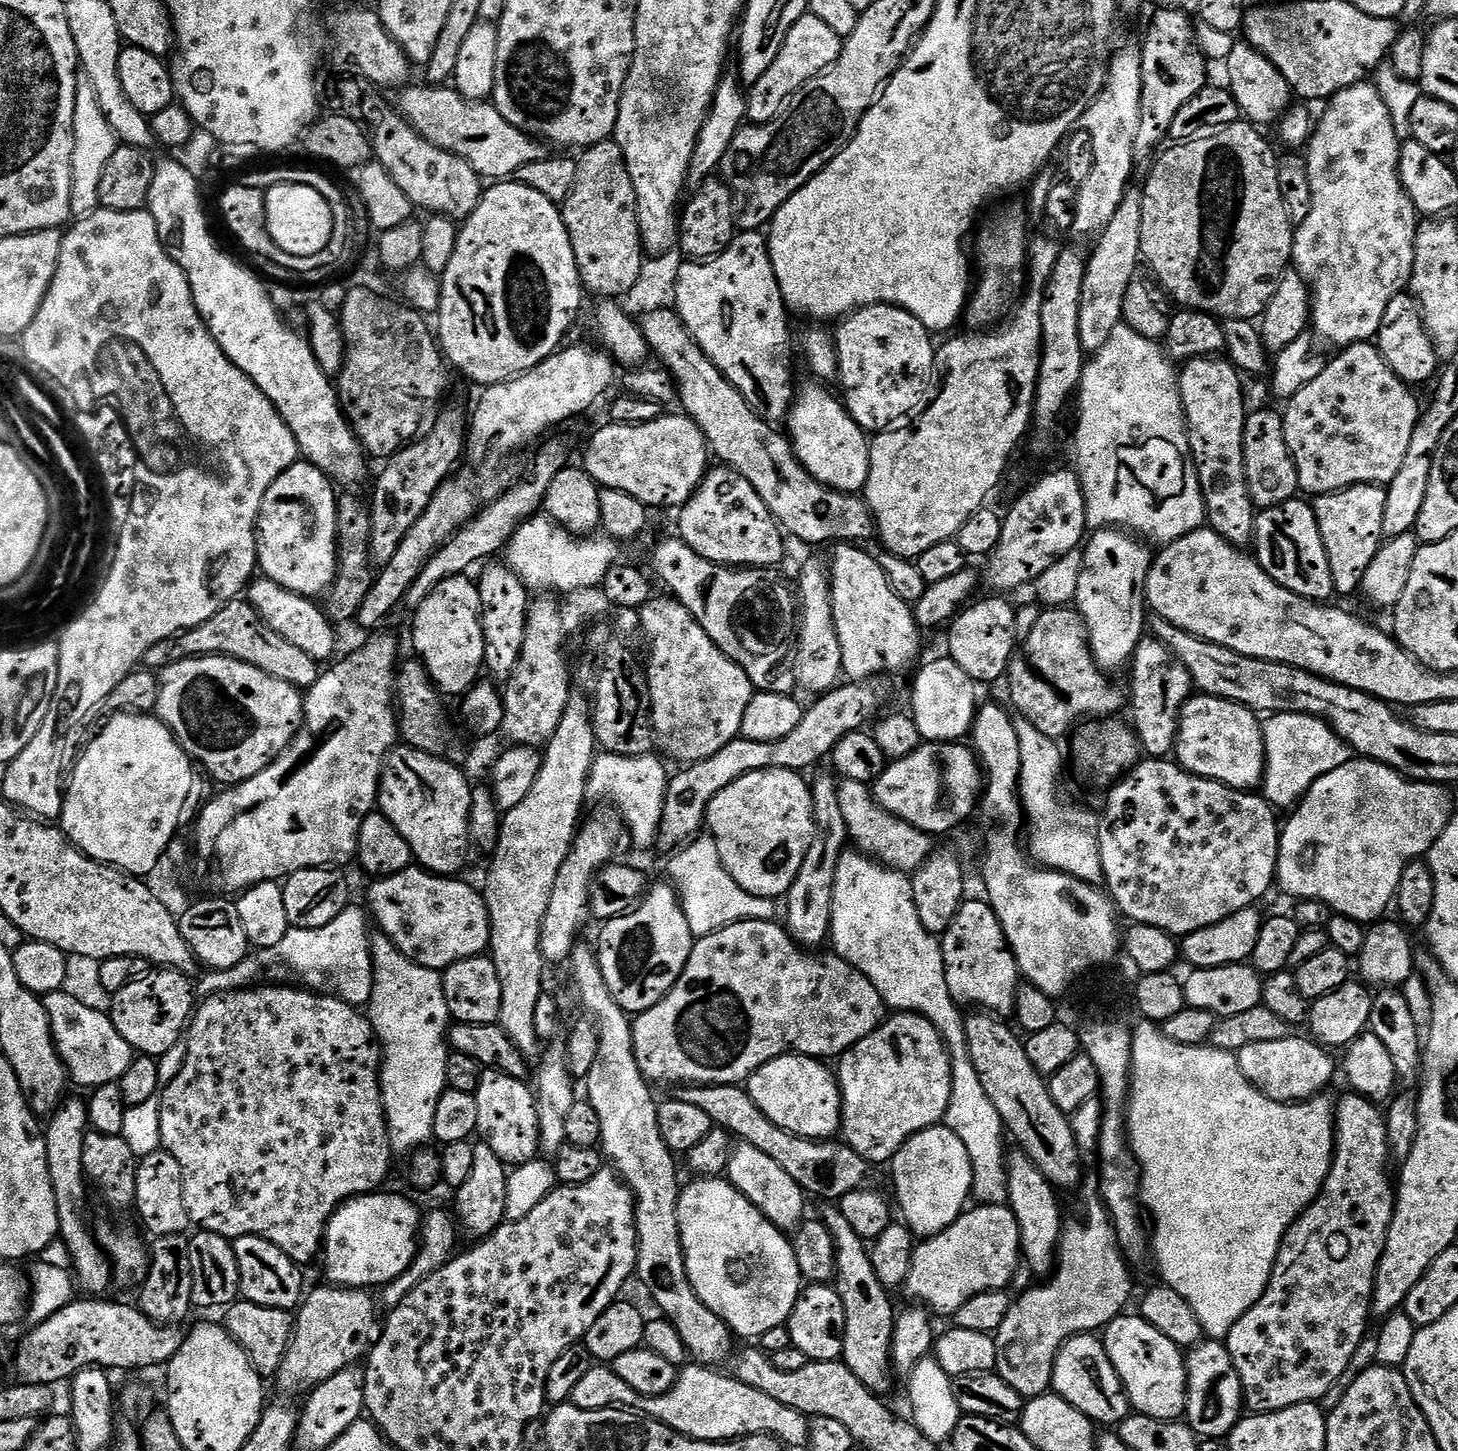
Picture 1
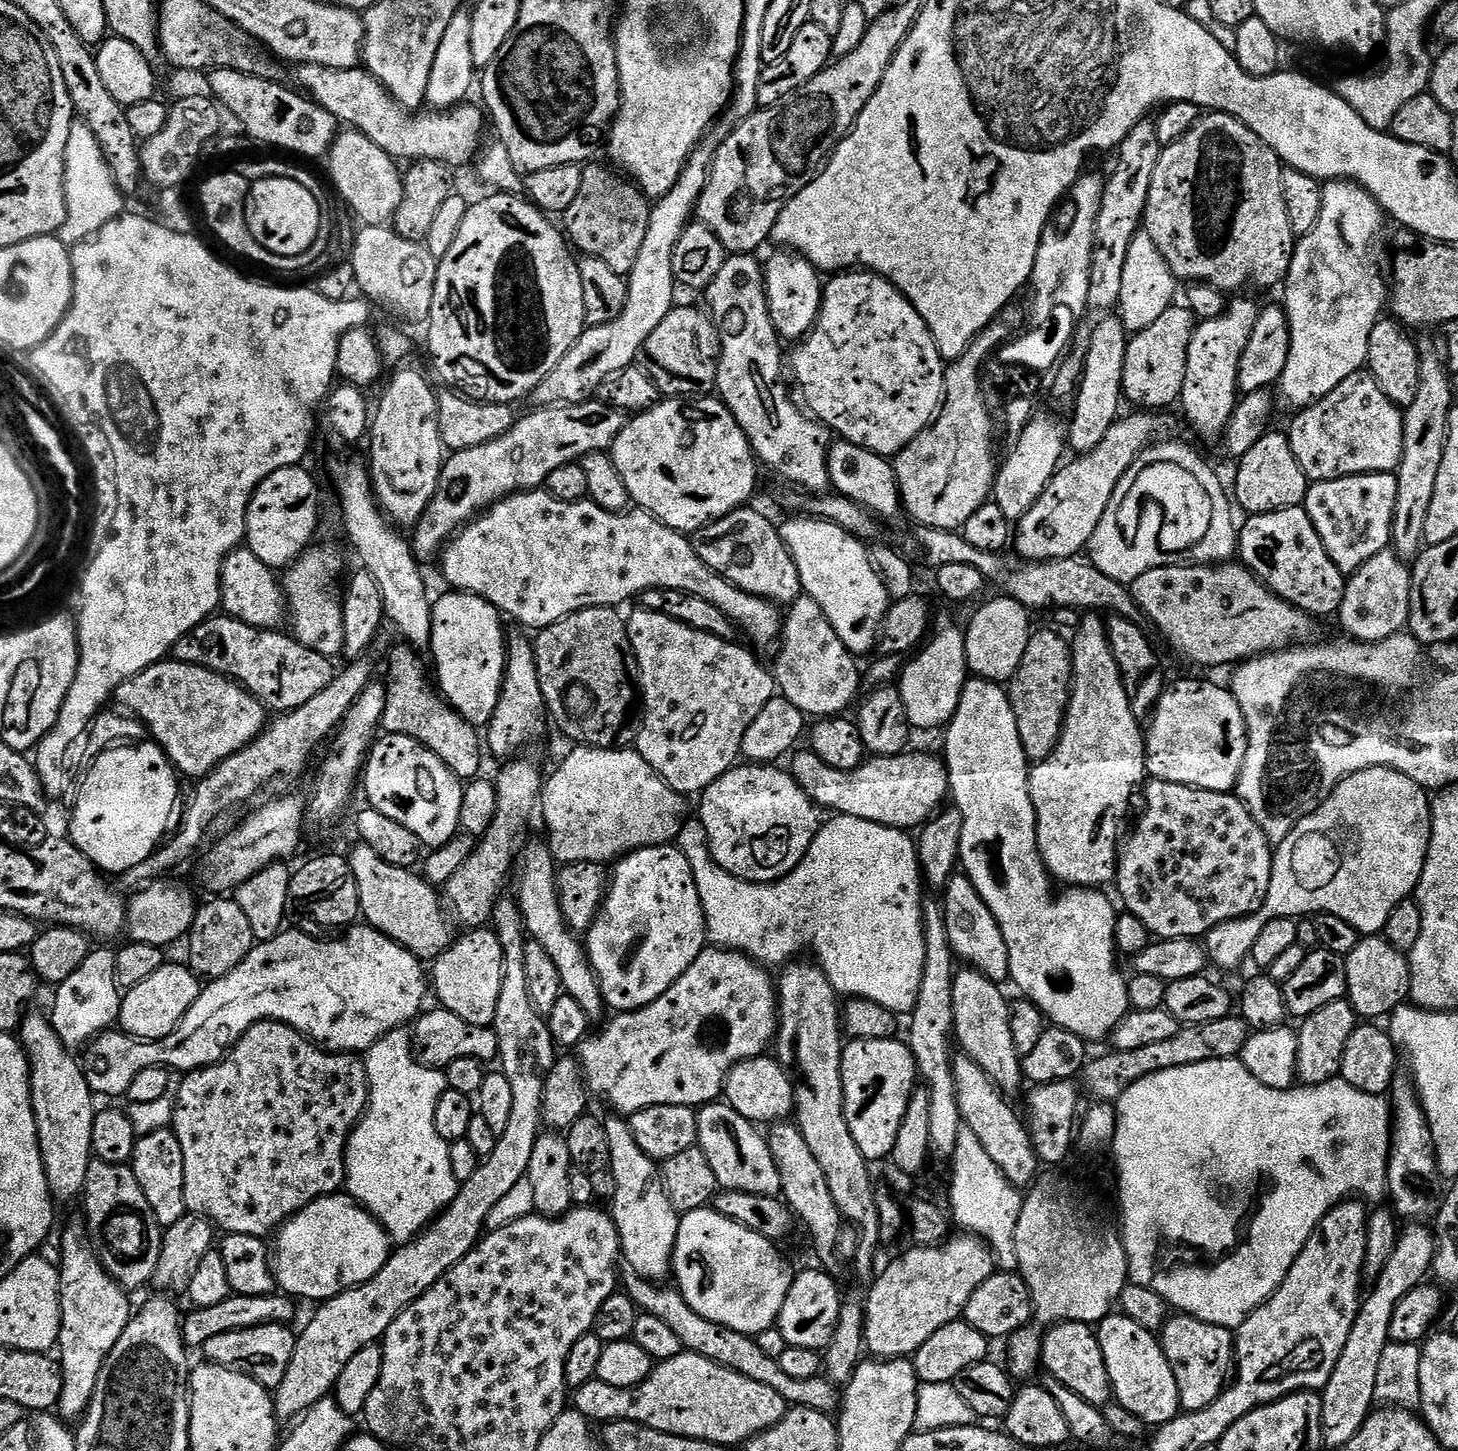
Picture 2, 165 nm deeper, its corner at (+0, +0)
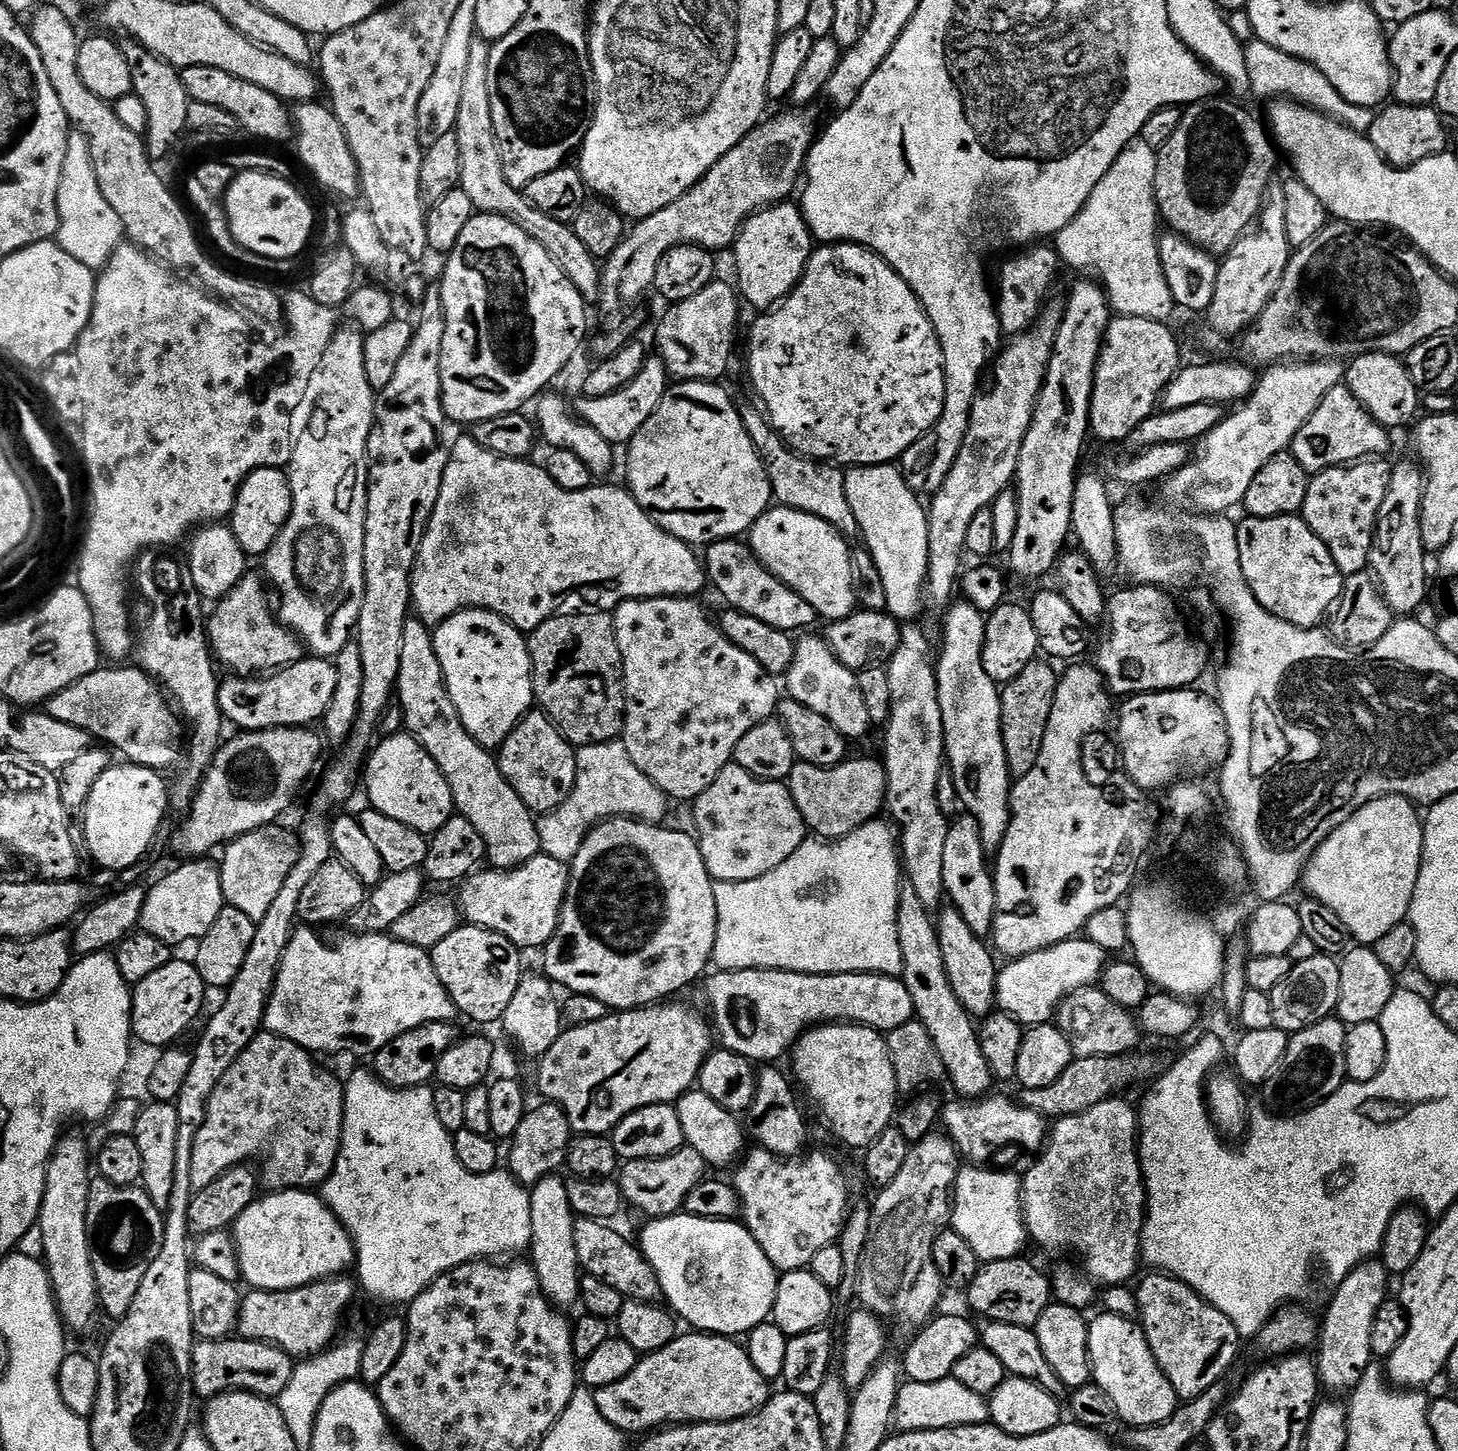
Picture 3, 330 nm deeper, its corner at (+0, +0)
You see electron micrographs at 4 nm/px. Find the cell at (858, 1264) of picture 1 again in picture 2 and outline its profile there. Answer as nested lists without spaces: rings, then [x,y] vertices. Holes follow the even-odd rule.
[[[777,1122],[767,1129],[766,1139],[770,1146],[770,1154],[774,1158],[774,1166],[778,1166],[780,1179],[780,1196],[797,1217],[804,1219],[808,1232],[812,1235],[812,1244],[816,1247],[816,1256],[821,1260],[823,1271],[836,1274],[842,1263],[838,1255],[838,1237],[841,1235],[842,1217],[834,1198],[830,1194],[830,1186],[826,1182],[826,1174],[822,1174],[822,1166],[818,1166],[818,1158],[810,1150],[806,1138],[802,1138],[799,1128],[792,1122]]]

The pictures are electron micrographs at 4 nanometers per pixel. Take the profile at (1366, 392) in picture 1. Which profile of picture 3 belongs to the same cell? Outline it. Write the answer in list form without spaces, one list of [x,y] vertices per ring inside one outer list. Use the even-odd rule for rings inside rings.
[[[1340,383],[1318,402],[1314,414],[1302,422],[1302,430],[1294,434],[1291,453],[1309,474],[1325,472],[1327,468],[1339,468],[1369,458],[1380,458],[1388,448],[1389,429],[1383,428],[1354,398],[1347,384]]]

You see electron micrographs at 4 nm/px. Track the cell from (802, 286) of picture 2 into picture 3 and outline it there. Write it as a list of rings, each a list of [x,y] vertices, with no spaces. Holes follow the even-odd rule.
[[[781,202],[756,212],[740,229],[734,245],[736,252],[735,287],[743,303],[756,310],[771,310],[796,289],[804,267],[814,251],[814,237],[808,228],[801,205]]]

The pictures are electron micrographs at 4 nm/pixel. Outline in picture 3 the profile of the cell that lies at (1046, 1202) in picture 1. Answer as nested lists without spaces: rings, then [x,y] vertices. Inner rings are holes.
[[[904,882],[900,885],[900,900],[898,901],[898,908],[896,910],[898,914],[898,946],[902,946],[902,970],[899,974],[899,979],[904,981],[904,985],[906,986],[906,990],[910,990],[910,998],[912,999],[912,1005],[914,1006],[914,1010],[916,1011],[915,1019],[918,1021],[921,1026],[924,1027],[924,1032],[928,1036],[928,1039],[931,1040],[932,1045],[934,1046],[934,1050],[938,1054],[938,1058],[940,1059],[940,1065],[944,1067],[944,1076],[946,1080],[949,1080],[952,1083],[952,1088],[957,1092],[957,1097],[960,1098],[980,1098],[985,1094],[991,1093],[993,1091],[992,1084],[994,1085],[994,1077],[992,1075],[992,1071],[988,1066],[986,1066],[986,1060],[982,1058],[981,1046],[978,1037],[977,1029],[974,1027],[973,1017],[968,1015],[967,1008],[962,1006],[962,1002],[958,997],[954,994],[954,990],[952,989],[952,983],[950,982],[950,978],[946,978],[946,966],[944,965],[944,951],[942,950],[942,946],[938,946],[938,934],[936,933],[936,920],[929,914],[929,911],[922,906],[922,902],[918,899],[918,894],[914,894],[914,888],[910,886],[908,883]]]

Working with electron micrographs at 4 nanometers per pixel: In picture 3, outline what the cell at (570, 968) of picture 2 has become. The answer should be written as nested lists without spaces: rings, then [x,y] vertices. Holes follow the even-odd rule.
[[[409,618],[402,630],[402,666],[398,666],[394,696],[398,704],[400,700],[400,712],[404,715],[405,726],[408,727],[405,728],[407,735],[413,736],[424,747],[426,754],[434,758],[438,770],[442,770],[452,791],[455,811],[466,817],[470,826],[478,830],[478,834],[482,834],[487,863],[496,870],[520,868],[526,862],[530,862],[530,858],[541,855],[540,839],[536,829],[537,817],[528,809],[526,802],[518,798],[510,782],[506,782],[497,757],[480,745],[466,730],[466,726],[462,726],[462,718],[458,718],[458,710],[448,693],[432,637],[433,633],[416,618]]]

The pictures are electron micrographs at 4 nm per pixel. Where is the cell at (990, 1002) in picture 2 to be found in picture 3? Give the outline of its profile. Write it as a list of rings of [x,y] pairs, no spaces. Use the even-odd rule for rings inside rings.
[[[955,910],[947,911],[941,911],[939,913],[941,916],[938,916],[936,920],[938,946],[942,946],[944,951],[946,978],[950,978],[954,994],[962,1002],[962,1006],[967,1008],[968,1015],[973,1018],[983,1018],[989,1015],[994,1008],[993,953],[984,952],[985,941],[976,936],[974,930],[970,930],[966,926],[966,922],[960,920],[960,916]]]

